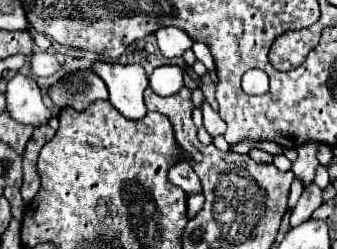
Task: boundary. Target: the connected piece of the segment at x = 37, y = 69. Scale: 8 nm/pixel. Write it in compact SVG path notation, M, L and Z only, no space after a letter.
M35 52L31 56L31 72L33 76L51 76L55 72L59 72L63 66L59 64L59 60L49 54L49 52Z

